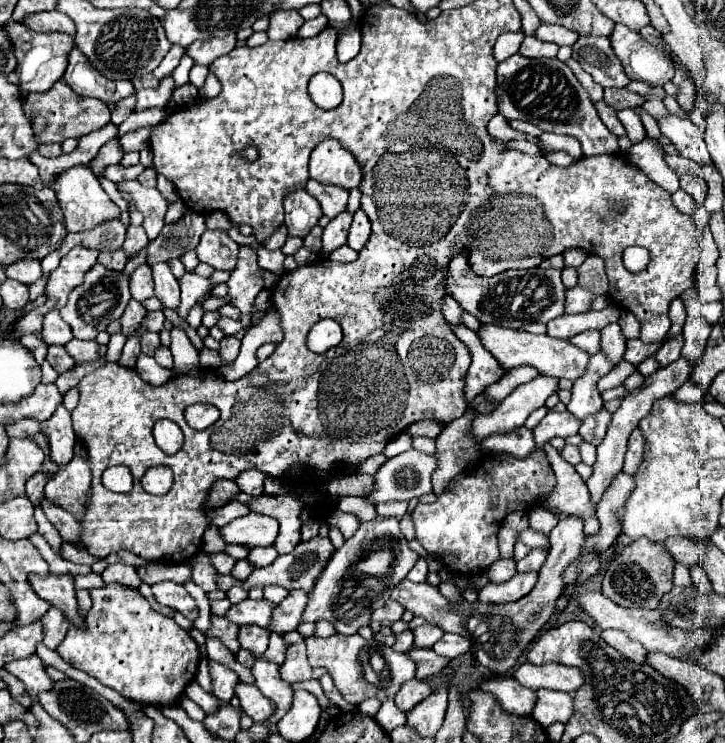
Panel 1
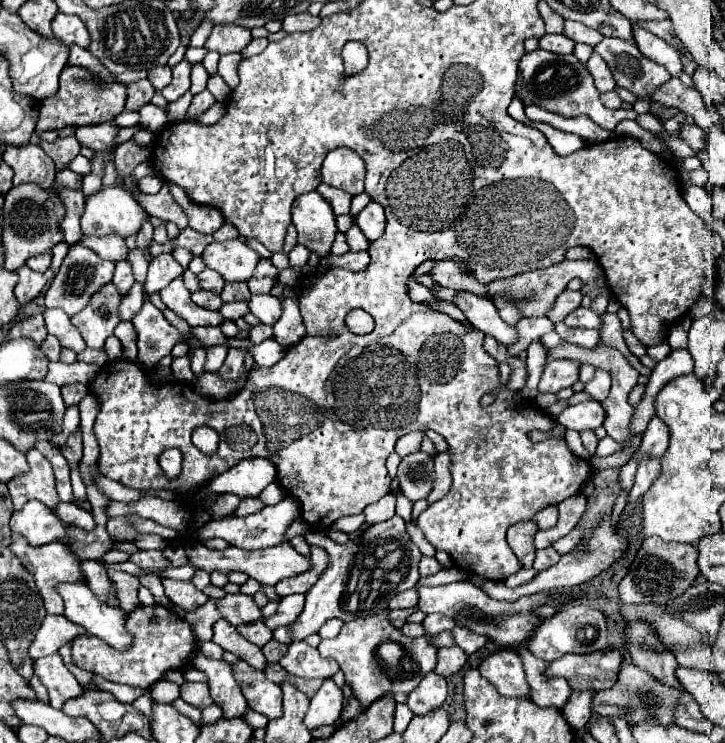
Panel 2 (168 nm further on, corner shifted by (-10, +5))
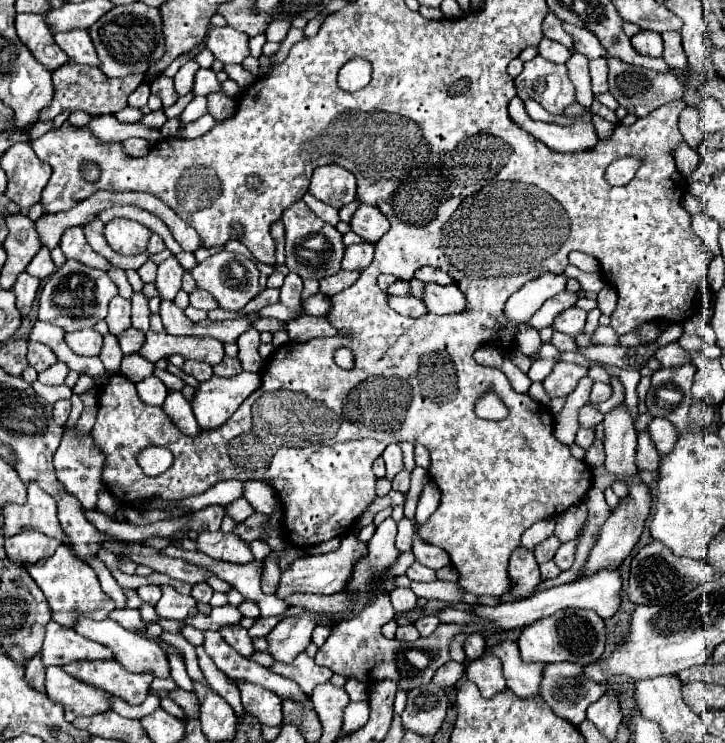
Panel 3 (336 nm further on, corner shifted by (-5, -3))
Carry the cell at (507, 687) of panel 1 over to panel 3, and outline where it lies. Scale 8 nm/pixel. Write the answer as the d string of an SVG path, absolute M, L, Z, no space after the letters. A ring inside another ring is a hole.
M486 654L480 660L472 660L466 666L466 678L474 682L484 698L506 690L506 680L502 676L502 664L494 654Z

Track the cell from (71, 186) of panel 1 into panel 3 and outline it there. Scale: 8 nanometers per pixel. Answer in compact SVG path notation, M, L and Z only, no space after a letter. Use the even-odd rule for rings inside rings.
M112 220L112 224L106 224L104 228L104 236L114 252L122 256L134 256L146 252L152 232L132 220Z

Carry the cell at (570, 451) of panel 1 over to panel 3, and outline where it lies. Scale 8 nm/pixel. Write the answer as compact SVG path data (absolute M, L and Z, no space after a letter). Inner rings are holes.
M580 428L578 434L576 434L576 444L582 446L584 450L588 450L588 448L592 446L592 442L594 442L594 430L590 430L590 428Z

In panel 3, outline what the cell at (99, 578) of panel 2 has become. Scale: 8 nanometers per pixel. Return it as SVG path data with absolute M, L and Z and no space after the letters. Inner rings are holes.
M124 608L124 610L114 610L112 614L110 614L110 618L114 620L114 622L118 622L120 626L124 626L126 630L146 630L144 628L144 624L142 624L142 620L140 620L140 612L138 610L128 610L128 608Z

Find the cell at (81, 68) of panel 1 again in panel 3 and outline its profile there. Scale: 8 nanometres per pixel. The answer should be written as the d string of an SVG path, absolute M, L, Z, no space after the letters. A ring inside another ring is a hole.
M18 14L16 32L18 38L28 46L28 50L46 70L52 72L68 62L68 56L54 42L54 36L40 14Z

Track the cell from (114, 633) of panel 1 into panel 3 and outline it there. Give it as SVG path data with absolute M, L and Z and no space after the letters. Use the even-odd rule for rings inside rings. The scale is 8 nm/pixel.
M80 660L74 664L66 664L62 668L70 676L88 682L92 686L104 688L106 692L120 696L128 704L142 704L146 700L150 684L154 676L150 674L132 674L116 660Z

